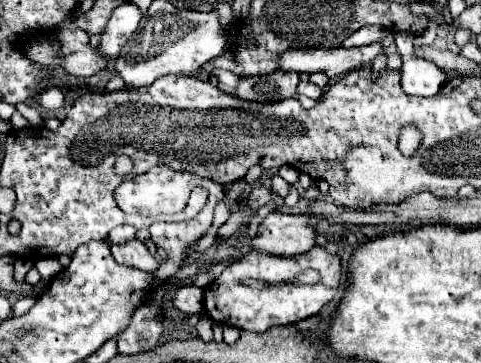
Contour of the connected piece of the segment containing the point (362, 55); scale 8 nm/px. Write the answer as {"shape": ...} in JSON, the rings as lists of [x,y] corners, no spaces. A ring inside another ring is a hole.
{"shape":[[[379,42],[359,48],[333,48],[333,50],[311,50],[311,52],[285,52],[279,58],[281,70],[293,72],[323,72],[329,78],[343,76],[345,72],[371,66],[371,62],[383,52]]]}

